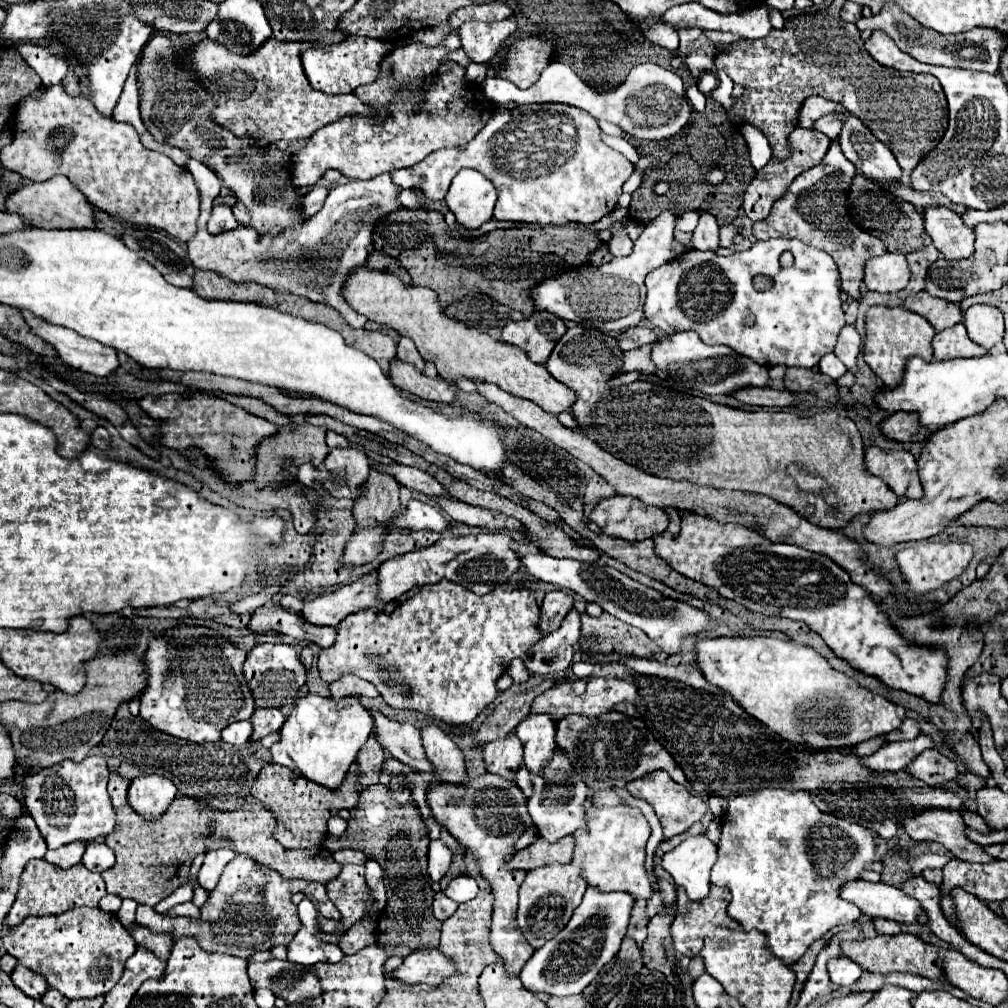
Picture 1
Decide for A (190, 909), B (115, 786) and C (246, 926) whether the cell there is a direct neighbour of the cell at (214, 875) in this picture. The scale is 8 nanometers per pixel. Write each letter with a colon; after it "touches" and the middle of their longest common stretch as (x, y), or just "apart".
A: apart
B: touches (222, 847)
C: touches (221, 874)

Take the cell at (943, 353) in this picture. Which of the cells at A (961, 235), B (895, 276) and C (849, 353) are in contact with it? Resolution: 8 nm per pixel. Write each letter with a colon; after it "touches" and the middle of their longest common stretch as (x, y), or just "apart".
A: apart
B: apart
C: apart

